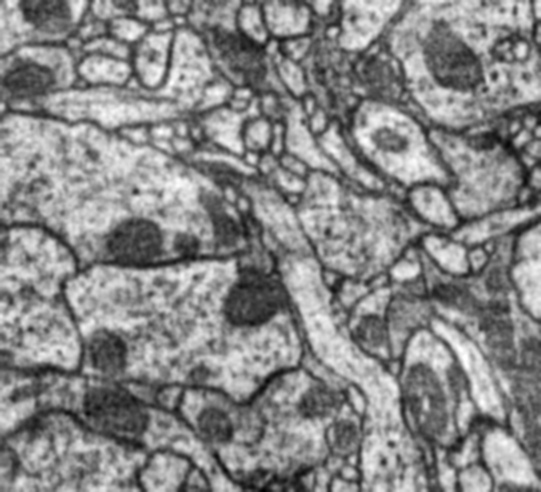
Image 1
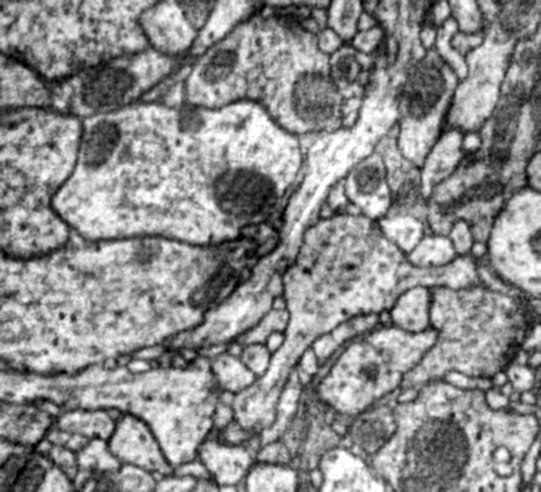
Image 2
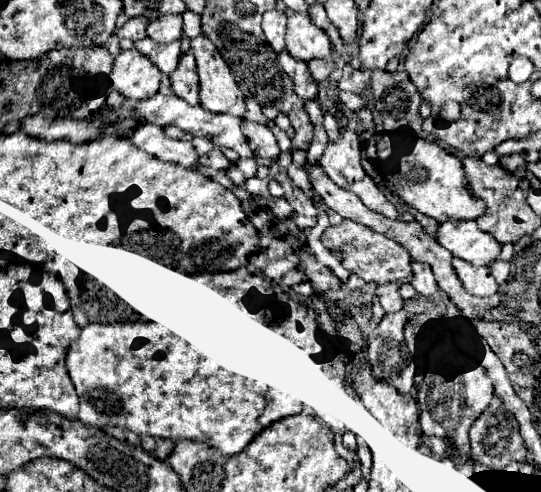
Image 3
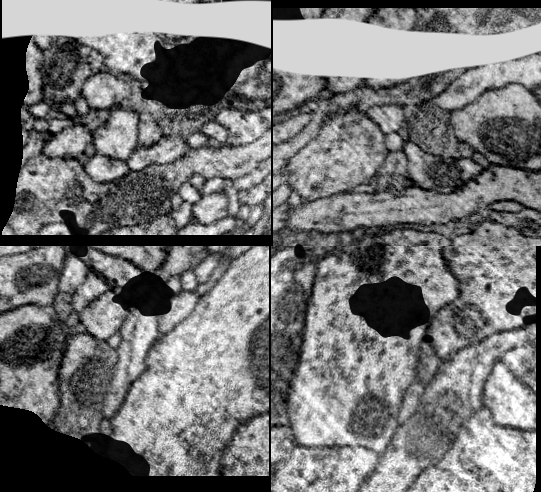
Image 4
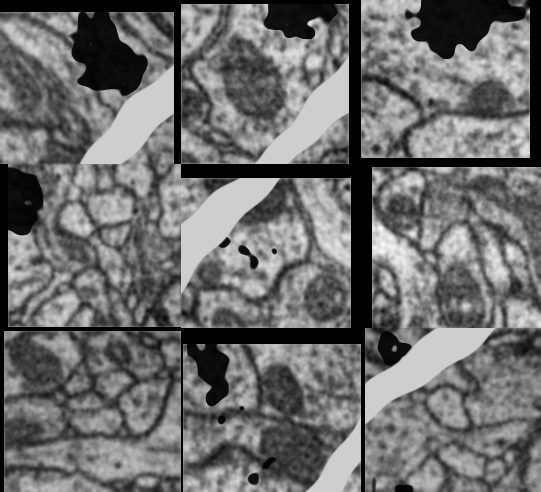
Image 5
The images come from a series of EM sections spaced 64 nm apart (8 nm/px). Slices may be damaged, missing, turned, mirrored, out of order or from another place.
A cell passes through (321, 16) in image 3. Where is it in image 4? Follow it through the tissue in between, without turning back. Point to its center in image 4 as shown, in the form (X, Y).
(93, 121)

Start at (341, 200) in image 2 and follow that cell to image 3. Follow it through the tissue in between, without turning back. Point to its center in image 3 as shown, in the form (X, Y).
(389, 298)

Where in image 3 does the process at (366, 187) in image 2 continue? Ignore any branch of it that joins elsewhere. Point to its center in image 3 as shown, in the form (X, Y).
(387, 351)

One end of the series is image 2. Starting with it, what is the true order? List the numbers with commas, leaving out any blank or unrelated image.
2, 5, 1, 4, 3

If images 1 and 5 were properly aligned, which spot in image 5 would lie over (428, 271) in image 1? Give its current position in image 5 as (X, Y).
(449, 478)

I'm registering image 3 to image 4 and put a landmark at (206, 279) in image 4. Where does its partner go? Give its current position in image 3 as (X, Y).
(203, 163)

